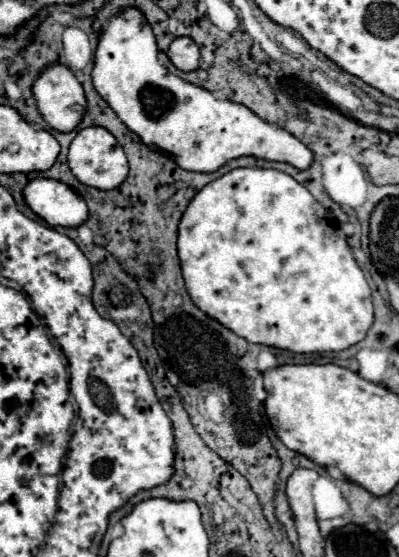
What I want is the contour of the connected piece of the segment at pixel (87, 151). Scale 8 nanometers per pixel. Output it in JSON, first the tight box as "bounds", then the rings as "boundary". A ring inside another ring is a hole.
{"bounds":[68,126,128,190],"boundary":[[[90,126],[82,128],[76,138],[70,144],[68,150],[68,166],[72,174],[86,186],[98,188],[98,190],[112,190],[118,188],[126,176],[128,176],[128,160],[122,150],[122,146],[116,142],[116,138],[102,126]]]}

